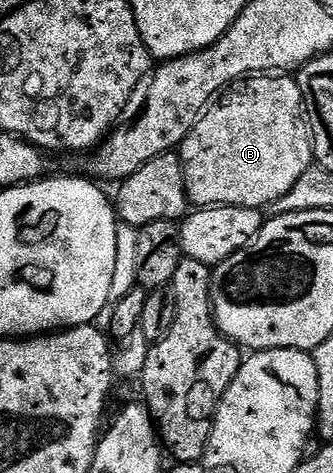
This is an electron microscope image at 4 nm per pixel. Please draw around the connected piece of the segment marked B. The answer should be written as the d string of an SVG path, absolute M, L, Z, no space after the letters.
M249 76L237 81L201 114L187 140L180 143L178 153L184 166L188 197L193 203L260 210L274 204L274 200L282 200L282 196L298 184L302 172L312 169L314 165L312 127L306 117L299 81L292 76Z

